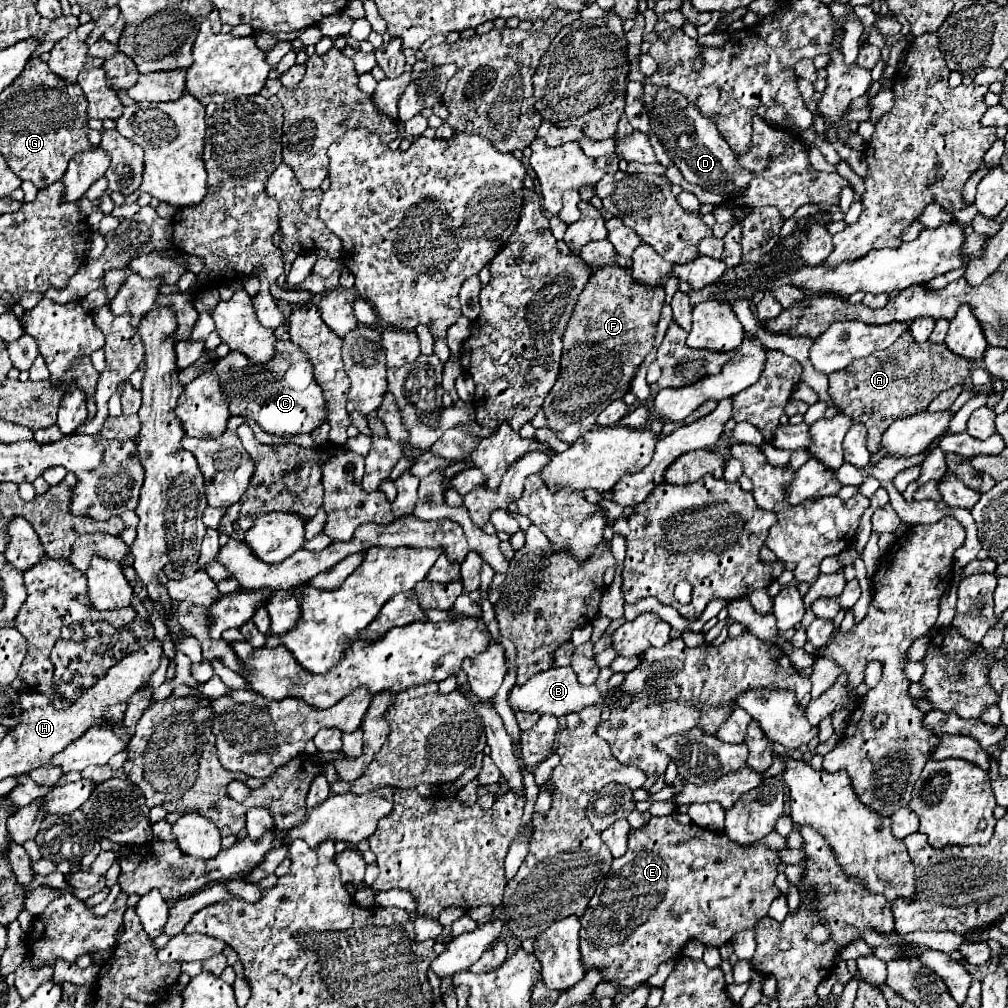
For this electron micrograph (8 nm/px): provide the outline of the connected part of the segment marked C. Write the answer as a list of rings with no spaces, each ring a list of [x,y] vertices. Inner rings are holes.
[[[277,340],[277,356],[265,364],[255,364],[247,356],[231,352],[215,364],[213,372],[221,376],[221,386],[225,396],[229,396],[231,412],[255,420],[265,432],[305,434],[327,420],[323,390],[315,382],[311,364],[297,344]]]

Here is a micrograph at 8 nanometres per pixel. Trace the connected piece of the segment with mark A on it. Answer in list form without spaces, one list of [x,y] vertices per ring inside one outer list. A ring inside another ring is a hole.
[[[903,332],[887,350],[875,352],[865,360],[855,360],[849,364],[849,368],[841,372],[833,372],[829,376],[829,394],[833,402],[843,410],[843,414],[851,416],[853,424],[863,424],[867,428],[867,450],[875,454],[881,448],[881,436],[883,432],[899,418],[913,416],[919,412],[925,412],[927,406],[943,392],[949,390],[953,384],[965,382],[969,376],[969,362],[953,352],[945,344],[933,344],[933,342],[915,342],[911,332]]]

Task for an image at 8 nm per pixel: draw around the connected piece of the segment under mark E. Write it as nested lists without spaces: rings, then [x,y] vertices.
[[[653,816],[651,822],[639,830],[631,830],[629,834],[629,848],[621,858],[615,858],[609,870],[609,876],[605,876],[605,880],[601,880],[601,884],[597,886],[597,892],[593,894],[589,908],[585,912],[585,916],[581,918],[581,960],[587,968],[601,968],[605,980],[613,982],[613,984],[621,984],[625,988],[625,992],[635,990],[637,986],[645,984],[649,976],[653,976],[657,972],[657,966],[671,960],[671,958],[679,958],[683,946],[689,940],[697,940],[705,946],[723,946],[729,944],[733,940],[733,936],[741,930],[747,928],[755,928],[757,922],[761,918],[765,918],[769,914],[769,906],[775,898],[781,896],[779,888],[773,884],[779,866],[779,854],[775,850],[769,850],[763,842],[757,844],[749,844],[749,846],[741,846],[741,844],[733,844],[723,832],[709,832],[705,828],[697,828],[697,826],[683,826],[675,816]]]

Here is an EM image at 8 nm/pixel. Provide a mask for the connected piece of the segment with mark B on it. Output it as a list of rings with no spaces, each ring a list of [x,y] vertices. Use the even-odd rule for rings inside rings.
[[[553,666],[547,672],[539,672],[537,676],[529,678],[523,686],[515,686],[509,692],[509,704],[511,708],[521,708],[523,712],[537,712],[537,714],[553,714],[553,716],[565,716],[571,712],[581,712],[585,706],[619,706],[627,708],[629,706],[629,696],[621,692],[621,688],[607,688],[605,694],[597,690],[597,686],[583,686],[577,680],[577,674],[573,672],[571,666],[567,668],[557,668]]]

